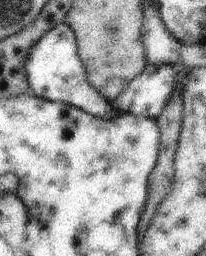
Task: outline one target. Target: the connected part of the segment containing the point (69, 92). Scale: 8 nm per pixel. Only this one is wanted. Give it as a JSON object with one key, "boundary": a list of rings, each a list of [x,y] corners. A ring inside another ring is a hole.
{"boundary":[[[66,22],[49,30],[32,47],[25,61],[25,78],[34,96],[47,101],[60,101],[78,107],[95,117],[104,118],[113,108],[88,82],[87,72],[78,54],[77,38],[73,28]]]}

